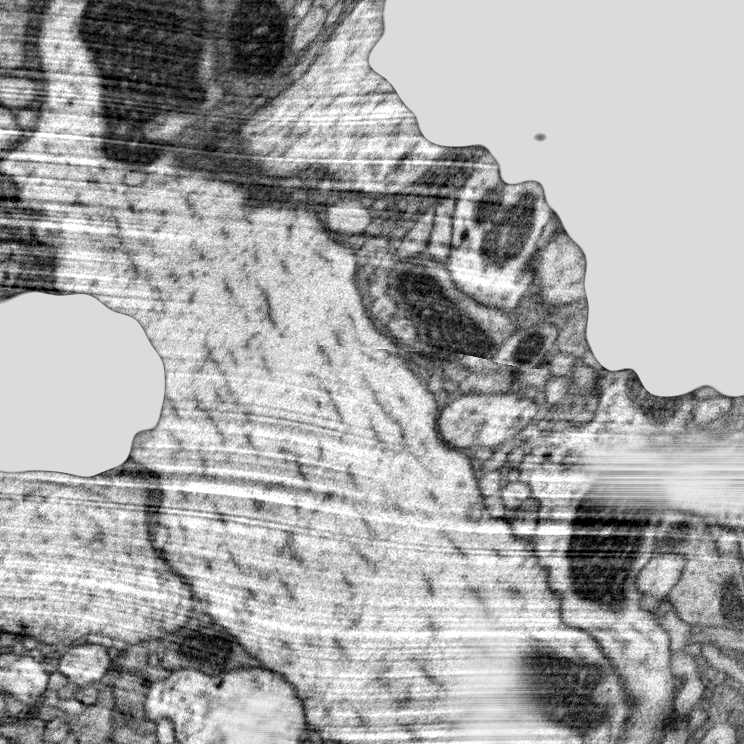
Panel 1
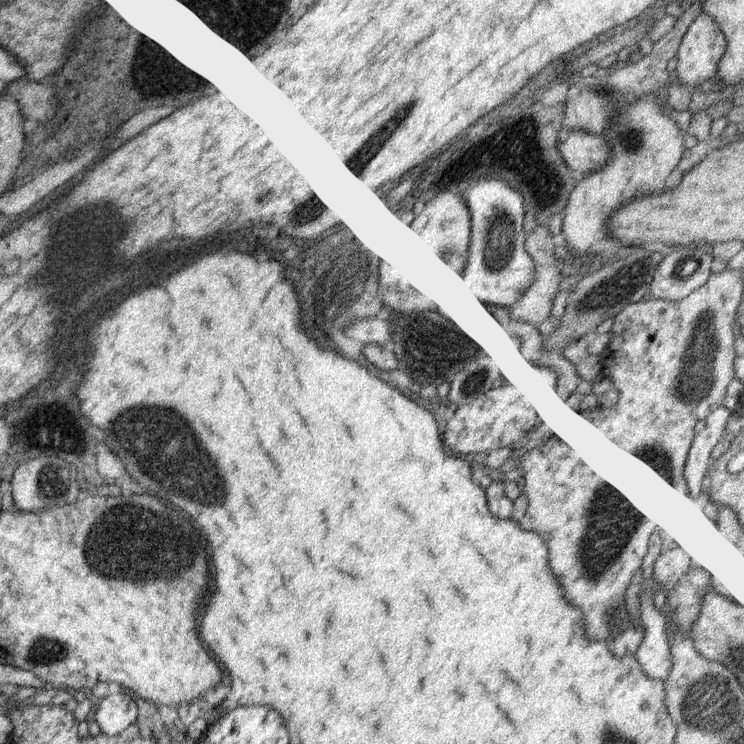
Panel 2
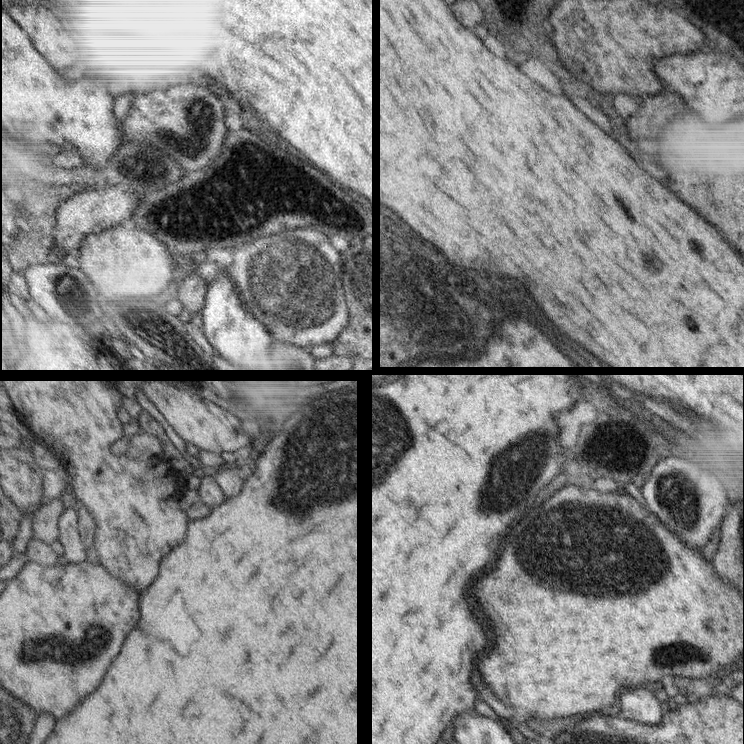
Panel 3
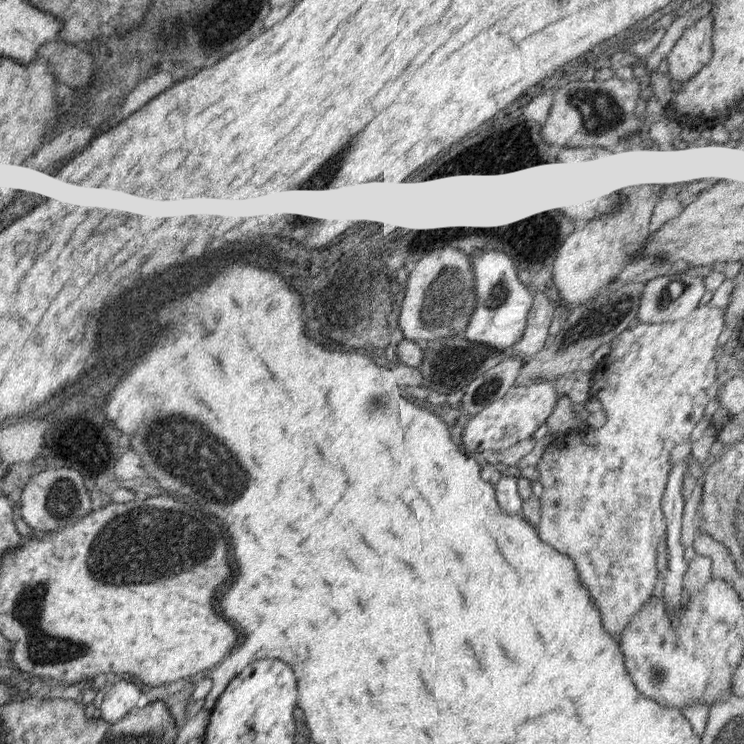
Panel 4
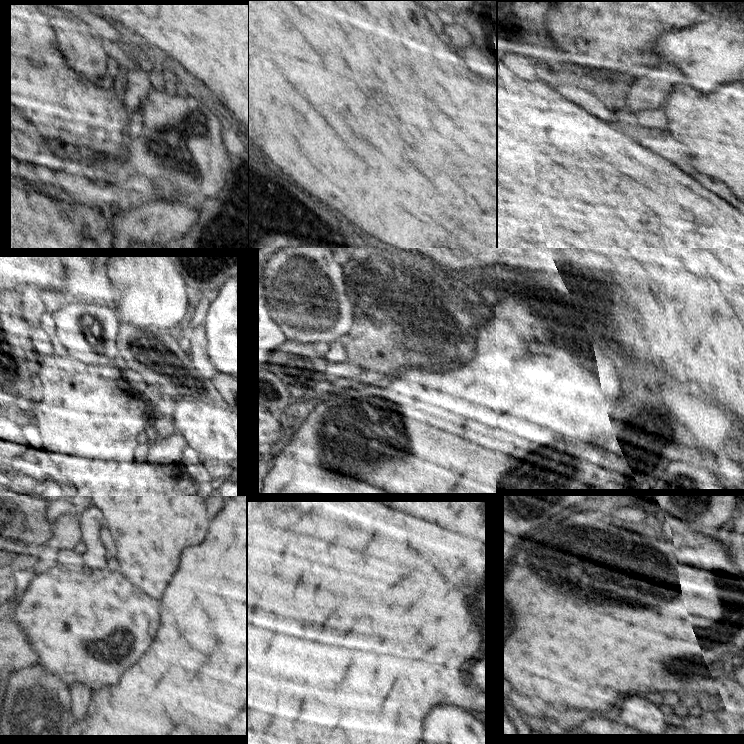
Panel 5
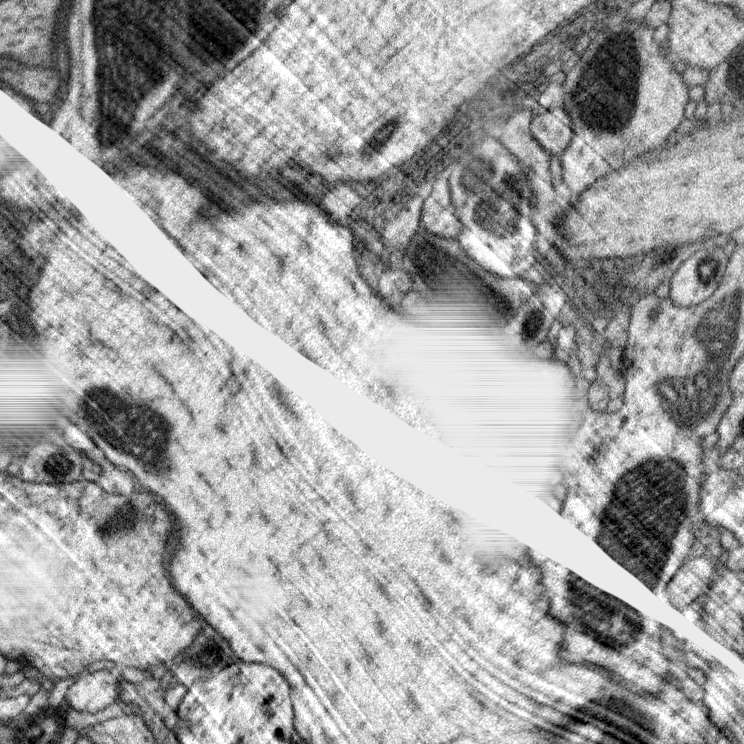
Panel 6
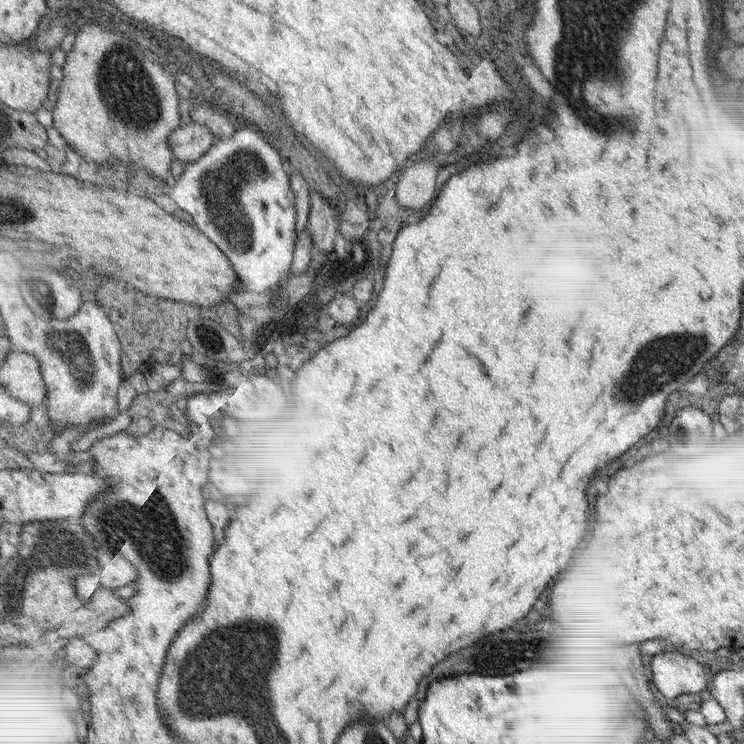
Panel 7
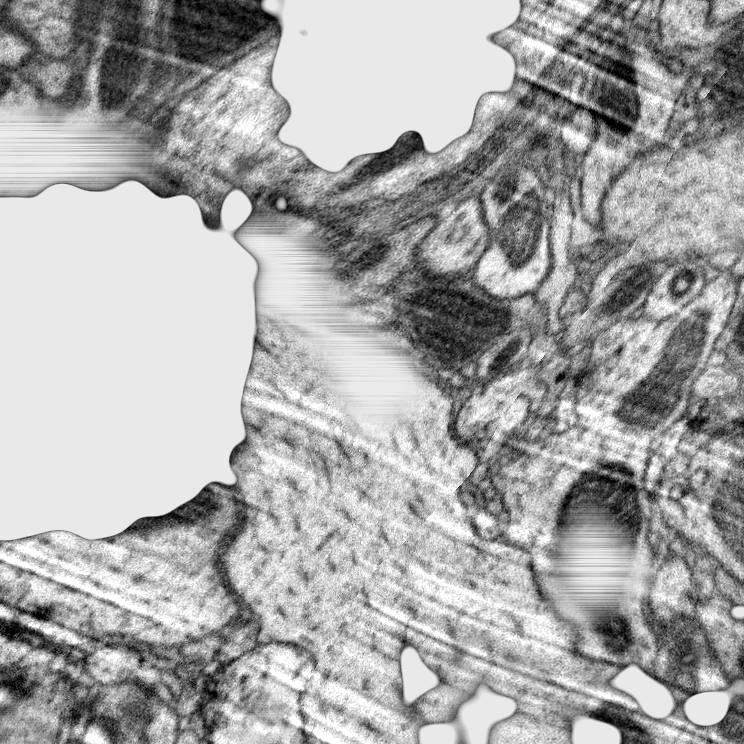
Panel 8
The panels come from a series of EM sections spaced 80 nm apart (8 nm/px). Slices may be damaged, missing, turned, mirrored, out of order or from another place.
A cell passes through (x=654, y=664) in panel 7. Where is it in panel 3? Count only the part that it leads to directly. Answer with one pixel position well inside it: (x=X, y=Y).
(x=639, y=706)

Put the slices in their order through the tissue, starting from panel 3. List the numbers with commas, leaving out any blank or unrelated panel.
3, 5, 4, 2, 8, 6, 1, 7

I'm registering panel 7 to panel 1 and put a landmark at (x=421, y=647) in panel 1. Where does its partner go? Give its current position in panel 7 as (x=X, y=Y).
(x=330, y=636)

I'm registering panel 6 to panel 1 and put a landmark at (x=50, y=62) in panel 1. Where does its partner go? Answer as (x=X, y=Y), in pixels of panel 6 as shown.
(x=63, y=49)

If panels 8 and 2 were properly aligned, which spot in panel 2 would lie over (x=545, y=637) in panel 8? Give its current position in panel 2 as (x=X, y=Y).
(x=542, y=623)

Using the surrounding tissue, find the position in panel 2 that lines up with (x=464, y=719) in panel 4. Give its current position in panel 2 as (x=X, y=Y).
(x=439, y=706)

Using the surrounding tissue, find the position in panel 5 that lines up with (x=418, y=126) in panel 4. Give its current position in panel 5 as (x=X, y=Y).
(x=331, y=157)

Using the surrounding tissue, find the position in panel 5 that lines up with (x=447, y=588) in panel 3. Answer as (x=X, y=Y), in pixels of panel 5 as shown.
(x=431, y=603)

